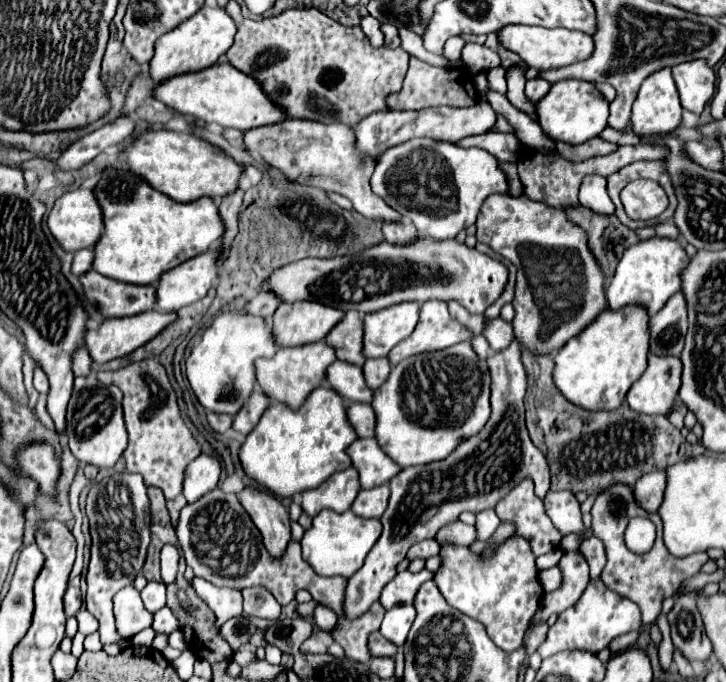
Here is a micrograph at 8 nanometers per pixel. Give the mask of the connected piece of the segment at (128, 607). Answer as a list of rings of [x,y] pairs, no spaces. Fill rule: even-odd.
[[[134,586],[122,588],[114,596],[114,618],[116,632],[122,638],[132,638],[136,632],[152,626],[152,614],[144,608],[140,592]]]

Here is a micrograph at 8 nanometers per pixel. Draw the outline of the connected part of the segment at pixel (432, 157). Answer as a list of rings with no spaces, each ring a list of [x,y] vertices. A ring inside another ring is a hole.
[[[430,138],[408,140],[404,144],[398,144],[396,148],[390,148],[388,152],[384,152],[384,156],[380,156],[380,160],[374,168],[370,186],[372,186],[372,192],[378,194],[388,206],[396,208],[402,216],[412,220],[412,224],[416,226],[416,230],[422,236],[430,236],[432,240],[456,238],[456,234],[460,230],[464,230],[476,222],[476,216],[478,216],[480,206],[486,200],[486,196],[490,196],[494,192],[506,194],[510,190],[508,176],[502,172],[500,160],[494,154],[486,152],[484,148],[476,148],[476,146],[462,148],[454,142],[436,142]],[[396,198],[412,198],[418,208],[408,208],[408,206],[400,204]]]

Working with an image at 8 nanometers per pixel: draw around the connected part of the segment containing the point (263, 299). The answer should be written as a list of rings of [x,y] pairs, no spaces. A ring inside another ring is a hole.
[[[260,292],[260,294],[254,296],[250,302],[246,302],[244,312],[246,312],[246,314],[252,314],[252,316],[260,316],[260,318],[264,318],[264,320],[270,320],[278,304],[280,304],[280,302],[276,300],[276,296],[272,296],[272,292]]]

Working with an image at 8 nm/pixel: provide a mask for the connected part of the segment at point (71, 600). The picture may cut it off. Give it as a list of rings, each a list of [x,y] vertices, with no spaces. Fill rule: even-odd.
[[[68,588],[66,594],[64,594],[64,610],[66,610],[66,616],[74,616],[82,606],[82,598],[80,598],[80,590],[78,588]]]

